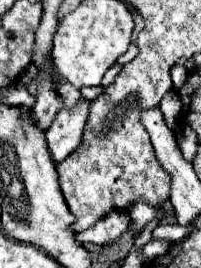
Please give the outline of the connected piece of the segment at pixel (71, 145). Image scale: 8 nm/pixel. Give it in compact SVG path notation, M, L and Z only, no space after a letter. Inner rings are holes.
M79 100L75 108L61 108L49 130L45 130L47 146L55 162L65 160L71 152L75 152L83 140L83 130L87 124L91 100Z

